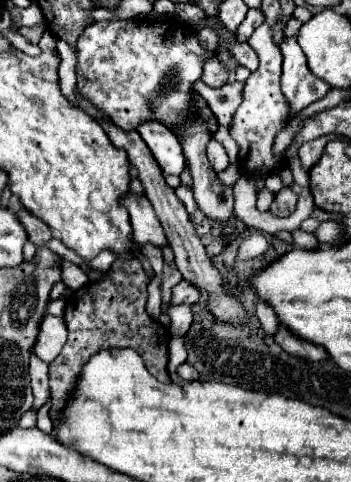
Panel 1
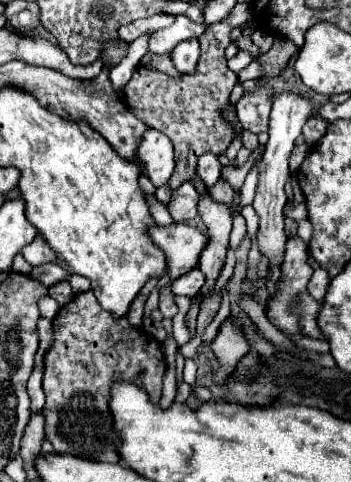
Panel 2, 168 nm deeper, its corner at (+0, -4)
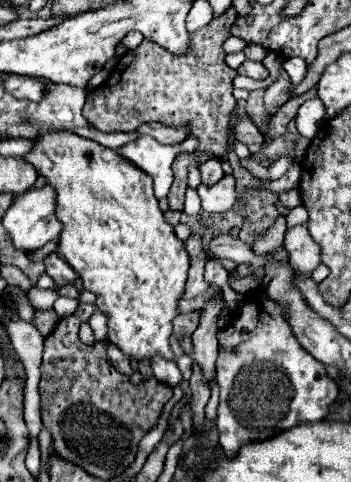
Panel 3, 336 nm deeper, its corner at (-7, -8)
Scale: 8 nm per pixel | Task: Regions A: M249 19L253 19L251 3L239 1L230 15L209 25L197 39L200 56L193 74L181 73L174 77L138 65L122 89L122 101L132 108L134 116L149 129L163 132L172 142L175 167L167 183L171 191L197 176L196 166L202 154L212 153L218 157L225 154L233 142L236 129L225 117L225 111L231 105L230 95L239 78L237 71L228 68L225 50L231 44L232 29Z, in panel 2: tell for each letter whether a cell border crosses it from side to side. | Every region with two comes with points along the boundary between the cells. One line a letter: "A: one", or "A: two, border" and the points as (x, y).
A: one

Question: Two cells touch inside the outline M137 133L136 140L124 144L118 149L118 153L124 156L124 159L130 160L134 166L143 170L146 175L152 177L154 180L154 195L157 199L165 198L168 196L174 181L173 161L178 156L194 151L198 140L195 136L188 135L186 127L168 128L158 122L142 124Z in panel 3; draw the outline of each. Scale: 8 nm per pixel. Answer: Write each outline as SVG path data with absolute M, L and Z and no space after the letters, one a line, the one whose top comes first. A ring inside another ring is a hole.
M158 122L142 124L142 127L138 128L137 133L138 137L147 135L164 145L174 145L184 142L186 137L189 136L186 127L168 128Z
M146 135L124 144L118 153L152 177L154 195L157 199L162 199L168 196L174 181L173 161L178 156L194 151L197 144L195 136L188 136L178 144L164 145Z

